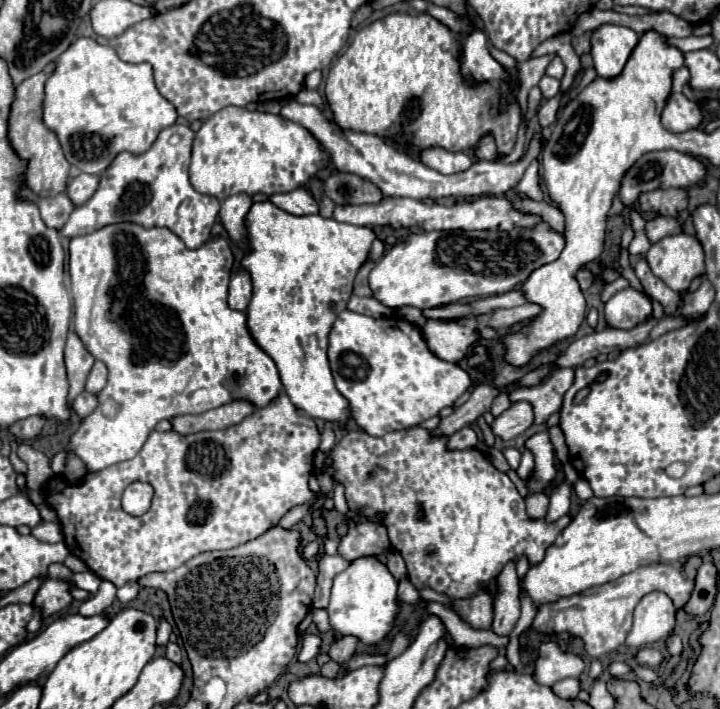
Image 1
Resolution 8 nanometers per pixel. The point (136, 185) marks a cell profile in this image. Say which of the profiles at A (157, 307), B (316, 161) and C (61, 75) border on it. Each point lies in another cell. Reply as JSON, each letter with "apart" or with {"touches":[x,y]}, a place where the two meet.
{"A":{"touches":[146,227]},"B":{"touches":[189,179]},"C":{"touches":[142,152]}}

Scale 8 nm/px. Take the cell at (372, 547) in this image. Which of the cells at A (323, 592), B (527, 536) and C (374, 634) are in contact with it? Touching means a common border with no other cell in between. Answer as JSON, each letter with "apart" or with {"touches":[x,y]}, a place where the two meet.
{"A":{"touches":[344,557]},"B":{"touches":[375,521]},"C":{"touches":[361,557]}}

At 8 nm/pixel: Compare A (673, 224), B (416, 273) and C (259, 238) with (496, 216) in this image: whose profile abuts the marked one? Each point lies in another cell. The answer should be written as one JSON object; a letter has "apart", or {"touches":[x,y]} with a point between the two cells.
{"A":"apart","B":{"touches":[479,229]},"C":{"touches":[351,223]}}

